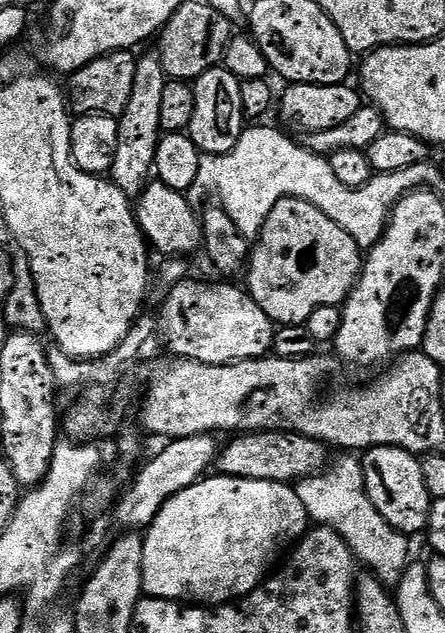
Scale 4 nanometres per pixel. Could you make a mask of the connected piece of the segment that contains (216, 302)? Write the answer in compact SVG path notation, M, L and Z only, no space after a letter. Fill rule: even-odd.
M182 280L176 287L168 291L165 303L161 306L161 334L165 342L174 350L176 357L203 364L231 364L245 362L249 358L264 358L272 351L275 324L259 308L259 304L249 295L248 289L237 286L224 286L224 281L213 282L208 286L205 282L189 282Z

